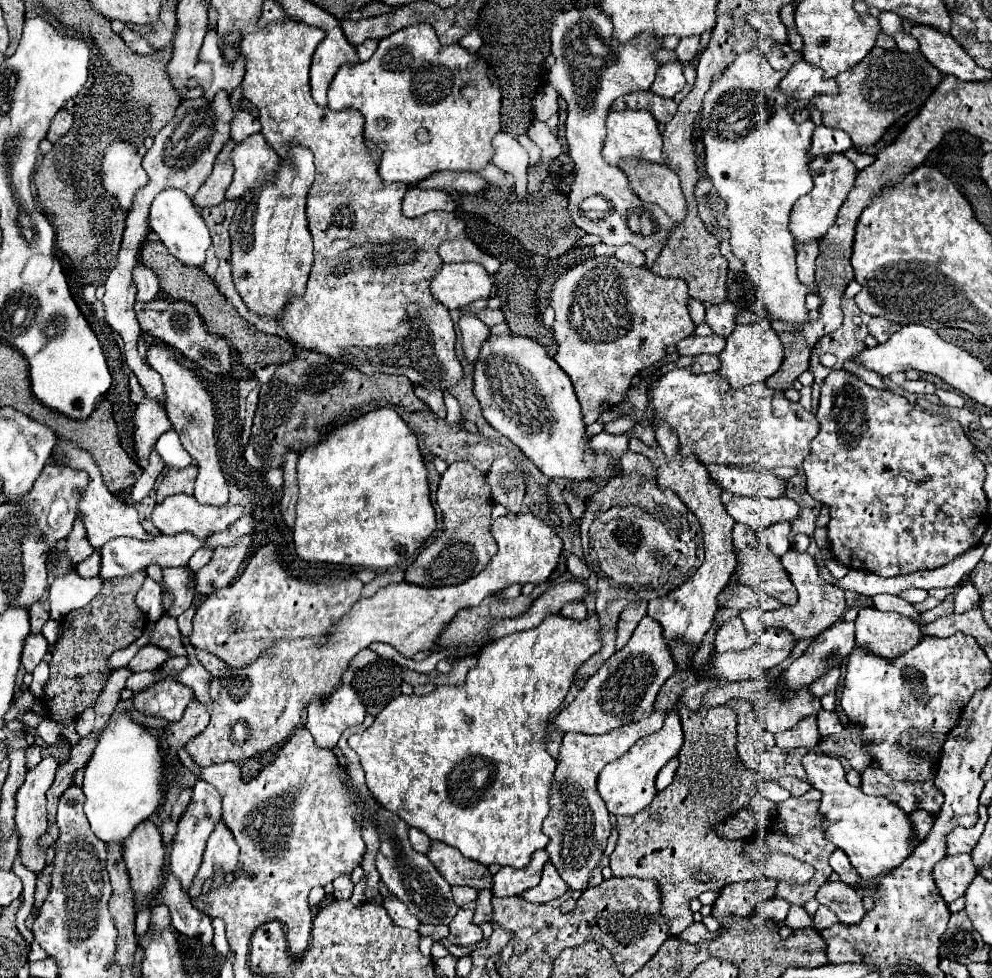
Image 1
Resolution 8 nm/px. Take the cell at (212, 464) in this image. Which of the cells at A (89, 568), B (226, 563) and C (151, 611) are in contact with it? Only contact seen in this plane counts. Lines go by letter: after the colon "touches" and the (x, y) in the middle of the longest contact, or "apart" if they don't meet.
A: apart
B: apart
C: apart

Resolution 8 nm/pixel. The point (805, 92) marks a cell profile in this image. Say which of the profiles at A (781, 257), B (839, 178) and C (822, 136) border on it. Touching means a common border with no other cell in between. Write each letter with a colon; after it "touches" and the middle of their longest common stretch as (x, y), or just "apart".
A: touches (778, 88)
B: apart
C: apart

